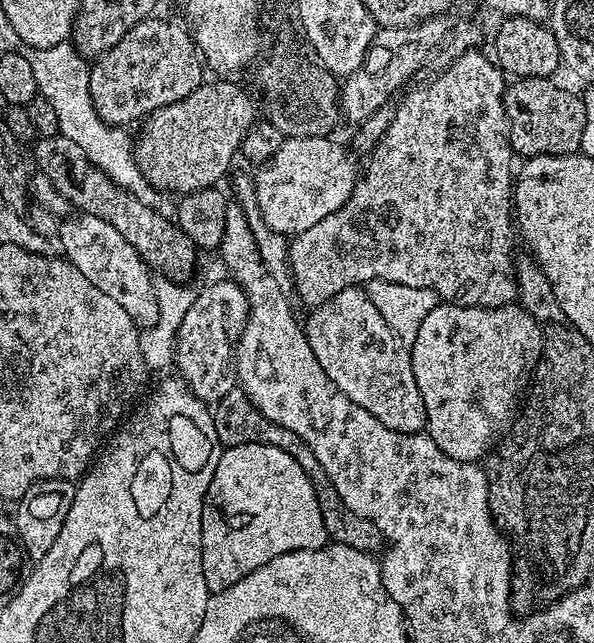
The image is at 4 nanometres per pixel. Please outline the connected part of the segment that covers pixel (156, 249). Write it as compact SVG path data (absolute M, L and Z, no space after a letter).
M59 134L40 136L31 145L30 156L34 161L35 171L45 175L56 188L58 195L64 196L73 209L105 219L136 248L149 269L157 268L161 272L161 277L173 282L188 282L196 268L198 252L194 245L171 219L138 202L136 197L120 188L107 173L96 168L77 143Z

